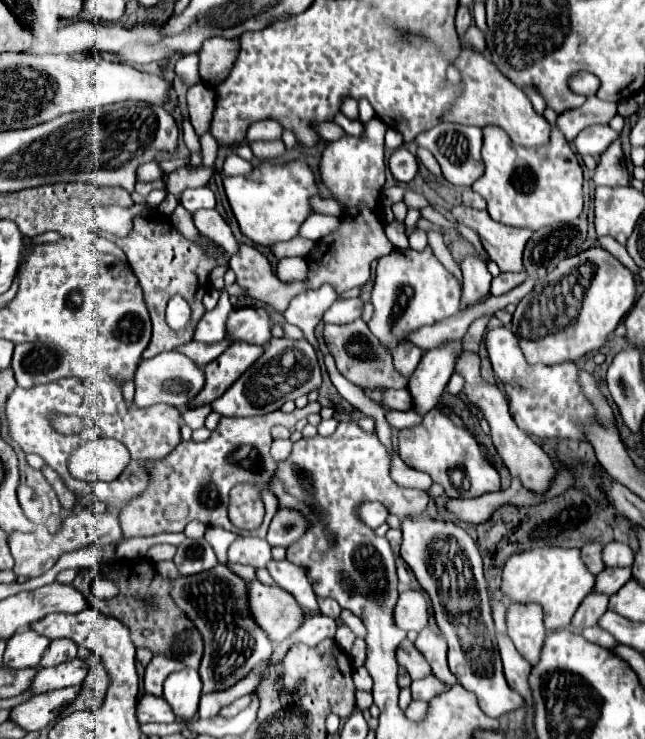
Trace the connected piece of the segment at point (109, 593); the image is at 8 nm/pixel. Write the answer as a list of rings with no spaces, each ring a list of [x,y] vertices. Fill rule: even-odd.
[[[95,578],[95,582],[93,582],[93,594],[97,598],[113,598],[117,594],[117,588],[107,578]]]

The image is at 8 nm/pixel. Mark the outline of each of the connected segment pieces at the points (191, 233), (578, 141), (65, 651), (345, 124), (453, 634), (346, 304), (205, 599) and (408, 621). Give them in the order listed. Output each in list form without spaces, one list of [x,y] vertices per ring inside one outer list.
[[[179,204],[177,208],[175,208],[175,212],[171,214],[171,222],[177,226],[177,228],[181,228],[181,232],[187,236],[187,238],[191,238],[191,240],[195,240],[197,238],[197,228],[195,228],[195,224],[193,224],[193,218],[191,218],[191,214]]]
[[[589,126],[579,136],[573,140],[575,148],[579,154],[591,154],[591,156],[601,156],[609,144],[617,138],[619,134],[611,126]]]
[[[59,638],[59,640],[51,640],[49,644],[49,652],[45,652],[45,656],[41,658],[39,666],[57,666],[57,664],[63,664],[67,660],[73,660],[77,656],[77,644],[73,644],[73,640],[65,640],[65,638]]]
[[[337,112],[337,116],[333,118],[335,124],[339,124],[349,136],[361,136],[363,134],[363,124],[359,120],[351,120],[347,116],[343,116],[341,112]]]
[[[429,516],[401,518],[401,532],[401,558],[409,564],[421,588],[431,596],[437,626],[449,644],[449,670],[457,682],[477,696],[479,708],[491,718],[525,708],[523,696],[513,692],[503,676],[483,562],[475,540],[459,524]]]
[[[347,298],[335,302],[323,316],[323,322],[331,324],[349,324],[357,318],[361,318],[361,298]]]
[[[217,564],[209,572],[175,578],[171,582],[169,596],[201,632],[205,646],[199,666],[203,694],[231,688],[243,680],[261,660],[273,654],[275,644],[253,620],[253,614],[249,614],[249,584],[225,564]]]
[[[407,590],[399,596],[399,602],[395,606],[395,624],[409,632],[421,632],[429,622],[429,606],[427,606],[427,594],[423,590]]]

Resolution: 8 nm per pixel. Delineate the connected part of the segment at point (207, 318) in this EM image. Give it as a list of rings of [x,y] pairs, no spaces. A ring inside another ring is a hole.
[[[223,292],[219,304],[213,310],[205,312],[201,322],[197,324],[193,338],[199,340],[199,342],[209,342],[209,344],[227,338],[225,324],[227,324],[227,316],[229,316],[231,310],[233,310],[233,306],[229,302],[229,296]]]

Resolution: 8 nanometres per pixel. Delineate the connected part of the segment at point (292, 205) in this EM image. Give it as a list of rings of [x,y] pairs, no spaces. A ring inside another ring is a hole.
[[[303,160],[291,162],[261,162],[249,174],[225,176],[223,186],[231,204],[231,210],[239,222],[241,232],[261,246],[273,246],[277,242],[291,240],[299,234],[301,224],[313,214],[311,198],[319,196],[313,170]]]

